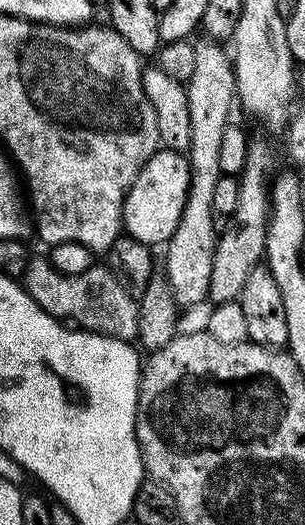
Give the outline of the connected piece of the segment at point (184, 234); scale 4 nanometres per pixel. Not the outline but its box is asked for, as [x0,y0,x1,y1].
[164,42,237,309]

